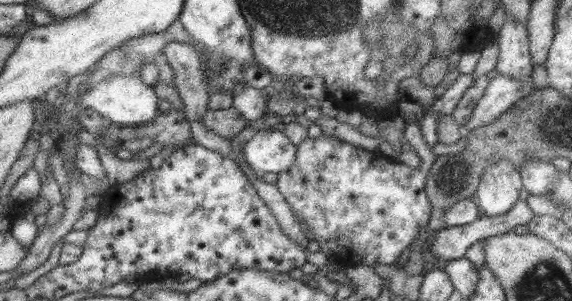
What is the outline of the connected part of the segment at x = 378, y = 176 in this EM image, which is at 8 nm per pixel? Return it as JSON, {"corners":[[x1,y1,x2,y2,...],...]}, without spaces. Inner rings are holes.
{"corners":[[322,133,315,139,306,138,297,144,292,164,288,170,279,172,275,186,290,211,296,214,299,221,306,223,312,233,312,246,326,257,334,259,344,268,395,265,402,251,427,226,431,214,428,197,424,194,424,182,435,156,422,136,418,138,418,156,421,162,412,168,377,150,364,150]]}

